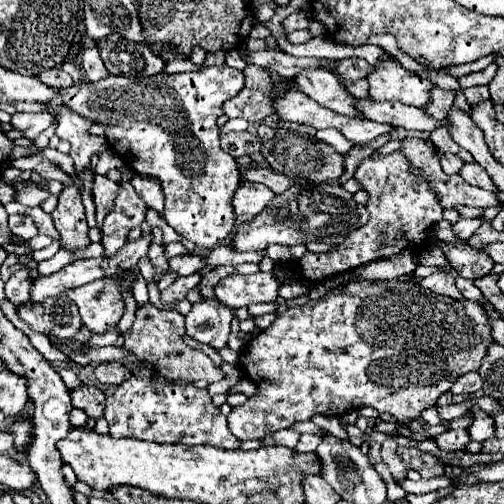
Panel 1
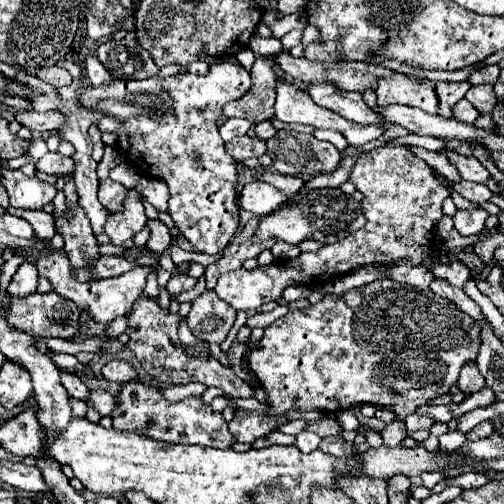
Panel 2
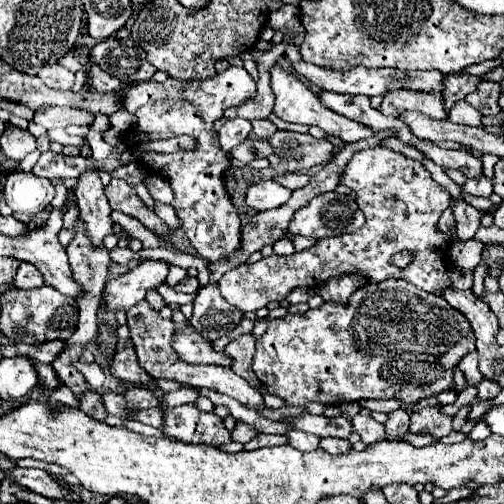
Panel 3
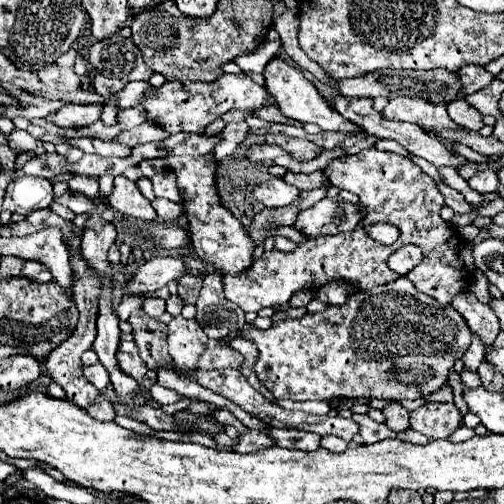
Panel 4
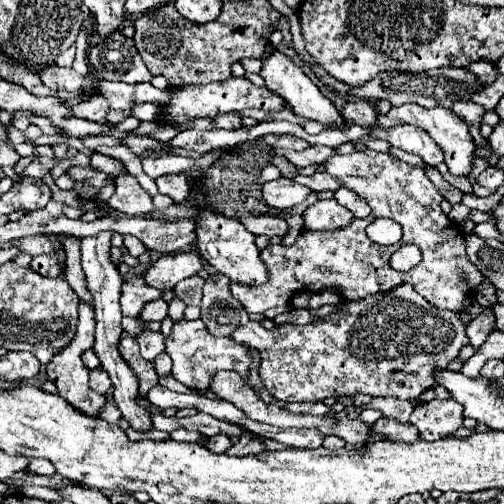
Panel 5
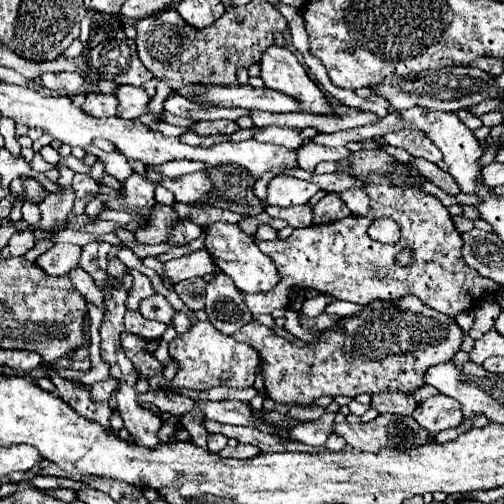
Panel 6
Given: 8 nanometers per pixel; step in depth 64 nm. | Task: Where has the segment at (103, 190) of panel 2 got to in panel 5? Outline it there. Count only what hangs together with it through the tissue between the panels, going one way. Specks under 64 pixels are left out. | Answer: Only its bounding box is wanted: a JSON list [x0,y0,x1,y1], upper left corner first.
[108,174,154,216]

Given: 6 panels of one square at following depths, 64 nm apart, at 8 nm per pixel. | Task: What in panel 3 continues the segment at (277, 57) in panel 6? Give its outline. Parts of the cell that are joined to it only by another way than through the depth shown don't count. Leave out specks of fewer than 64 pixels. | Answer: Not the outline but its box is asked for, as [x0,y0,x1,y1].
[272,66,376,142]

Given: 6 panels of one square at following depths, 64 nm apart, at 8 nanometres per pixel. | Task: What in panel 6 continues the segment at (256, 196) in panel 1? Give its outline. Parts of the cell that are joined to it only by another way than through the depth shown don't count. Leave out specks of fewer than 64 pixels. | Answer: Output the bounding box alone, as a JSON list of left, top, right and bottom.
[268,174,320,206]

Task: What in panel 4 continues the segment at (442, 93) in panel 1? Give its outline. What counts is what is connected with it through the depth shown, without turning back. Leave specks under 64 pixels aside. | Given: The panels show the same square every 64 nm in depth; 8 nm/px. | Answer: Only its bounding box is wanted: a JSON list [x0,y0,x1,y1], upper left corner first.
[456,66,494,98]

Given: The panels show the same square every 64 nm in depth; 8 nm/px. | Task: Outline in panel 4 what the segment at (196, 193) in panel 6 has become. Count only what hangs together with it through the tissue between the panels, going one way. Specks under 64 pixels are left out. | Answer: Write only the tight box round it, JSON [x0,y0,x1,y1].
[150,172,180,202]

